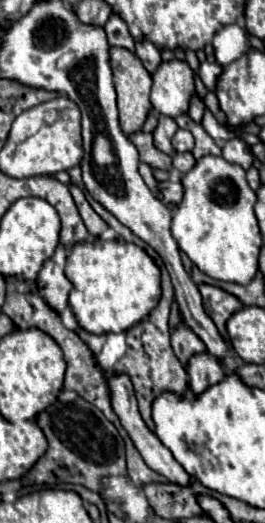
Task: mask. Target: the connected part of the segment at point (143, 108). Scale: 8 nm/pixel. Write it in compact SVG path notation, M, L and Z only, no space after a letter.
M110 48L110 68L118 96L120 128L126 136L138 132L152 108L152 78L140 58L126 48Z

